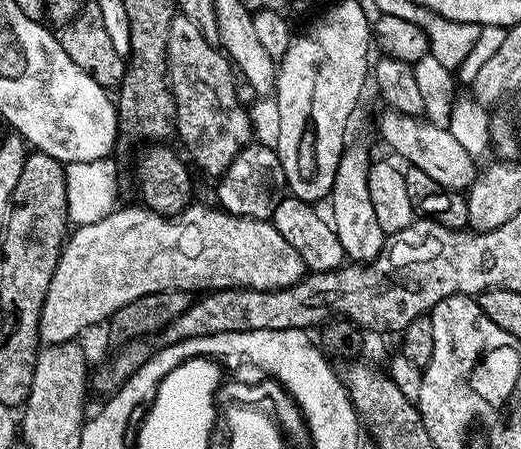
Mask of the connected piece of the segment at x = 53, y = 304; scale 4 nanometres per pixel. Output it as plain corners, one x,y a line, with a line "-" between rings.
190,204
189,208
184,209
177,217
164,217
158,213
152,213
152,211
144,207
136,207
137,209
118,207
103,219
99,219
99,223
76,226
68,234
61,255
57,259
55,275
51,275
51,287
47,287
47,295
45,296
43,311
39,319
38,331
40,333
40,340
45,345
61,345
65,341
80,338
79,335
84,329
89,329
92,325
99,324
100,321
101,324
108,322
109,318
113,316
113,313
119,311
119,307
123,307
143,295
162,293
163,291
171,291
172,289
178,289
190,295
196,294
198,291
212,291
214,289
286,289
306,276
307,270
303,259
299,255
299,251
295,251
295,247
291,247
291,243
287,243
287,239
283,239
283,235
279,235
279,231
274,227
272,220
256,221
250,217
236,217
235,215
226,213
220,207
208,209
205,205
197,204

